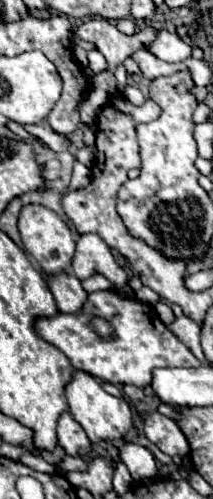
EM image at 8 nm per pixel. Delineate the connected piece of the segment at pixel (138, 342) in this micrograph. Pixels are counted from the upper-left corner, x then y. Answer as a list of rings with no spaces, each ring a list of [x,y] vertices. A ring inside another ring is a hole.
[[[117,289],[95,291],[87,295],[79,313],[61,313],[53,317],[35,319],[35,333],[47,343],[61,349],[75,369],[109,381],[113,385],[129,383],[135,387],[147,387],[151,383],[151,371],[157,367],[197,367],[197,357],[161,323],[153,305],[135,297],[123,295]],[[101,317],[111,323],[113,337],[103,339],[95,333],[91,319]]]

